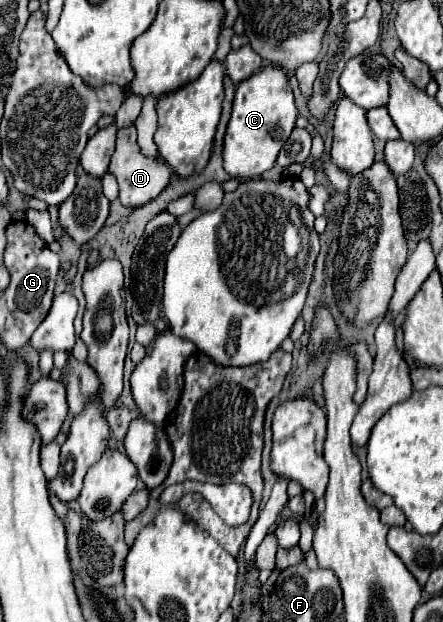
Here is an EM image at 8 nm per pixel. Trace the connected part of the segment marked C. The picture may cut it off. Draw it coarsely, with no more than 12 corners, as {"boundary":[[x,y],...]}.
{"boundary":[[284,70],[236,86],[222,146],[232,178],[260,178],[298,116]]}

